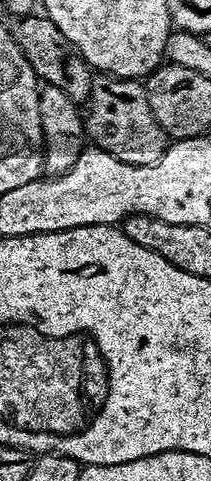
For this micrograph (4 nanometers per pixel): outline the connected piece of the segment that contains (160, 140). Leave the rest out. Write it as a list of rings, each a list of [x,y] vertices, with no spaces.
[[[94,76],[89,92],[87,108],[83,113],[83,124],[90,141],[96,148],[115,155],[128,165],[155,163],[165,154],[167,134],[155,119],[140,80],[128,77]]]

